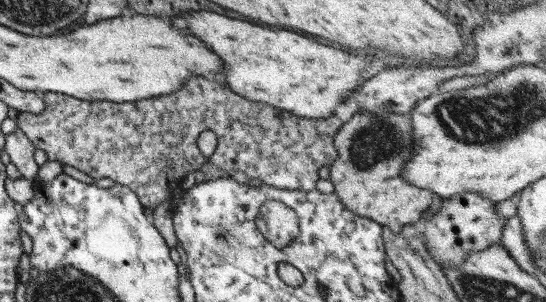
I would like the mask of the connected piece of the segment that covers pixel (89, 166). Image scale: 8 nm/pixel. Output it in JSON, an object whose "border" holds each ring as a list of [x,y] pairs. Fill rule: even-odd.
{"border":[[[203,77],[187,79],[187,83],[175,93],[136,102],[83,101],[70,95],[51,92],[41,93],[41,96],[45,102],[41,114],[19,113],[17,118],[18,128],[26,132],[36,149],[43,149],[48,161],[71,165],[96,180],[109,177],[116,183],[130,187],[149,212],[172,197],[173,190],[181,179],[209,162],[223,169],[227,175],[232,171],[243,171],[249,178],[260,179],[261,183],[277,189],[315,190],[319,169],[330,167],[337,157],[334,137],[345,122],[337,114],[326,118],[299,117],[267,103],[249,101],[234,91],[225,91],[225,87],[217,81]],[[207,129],[215,132],[218,141],[209,158],[197,146],[197,138]]]}

